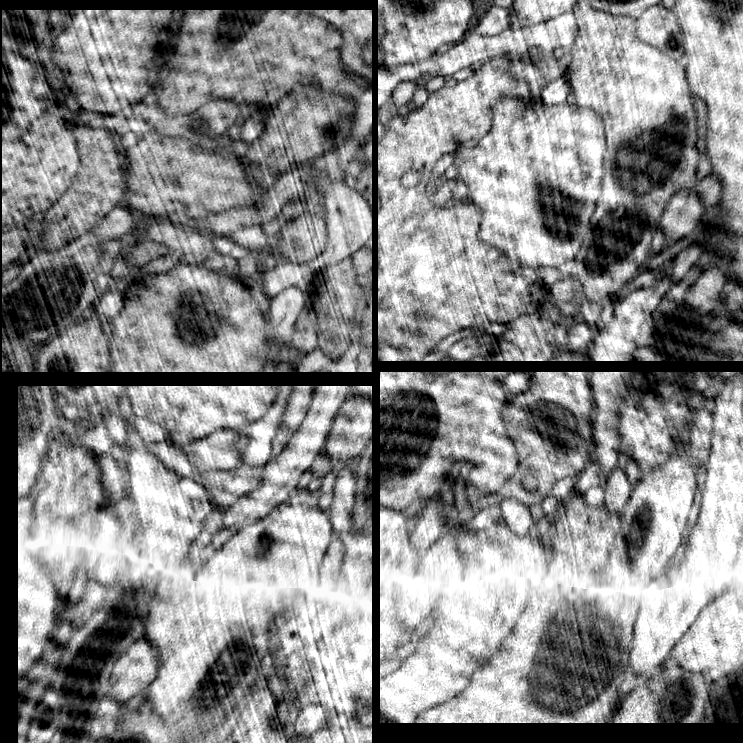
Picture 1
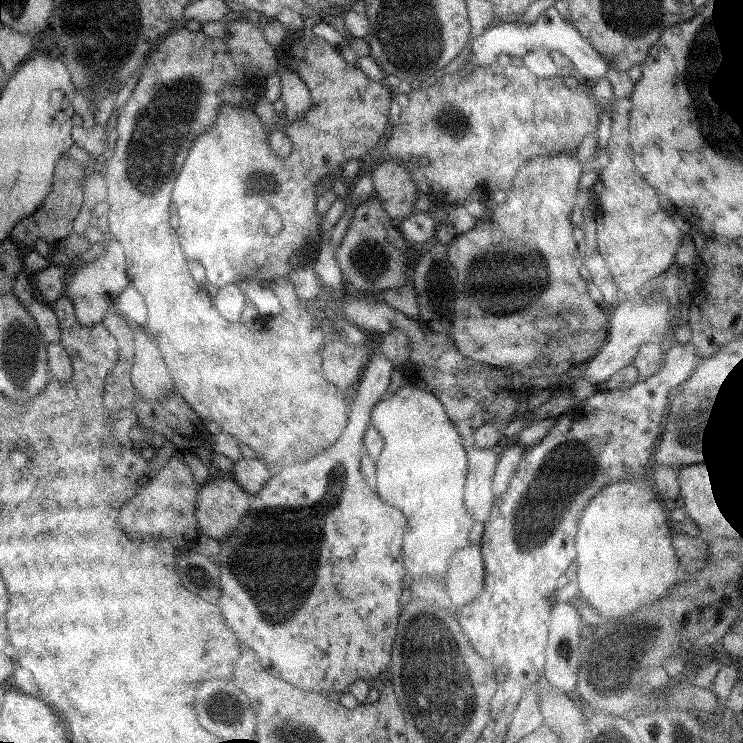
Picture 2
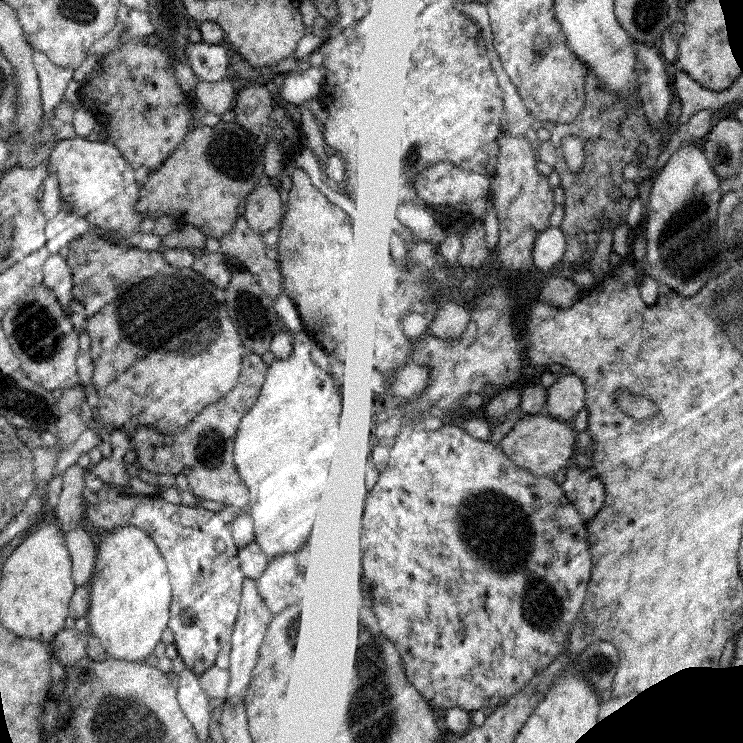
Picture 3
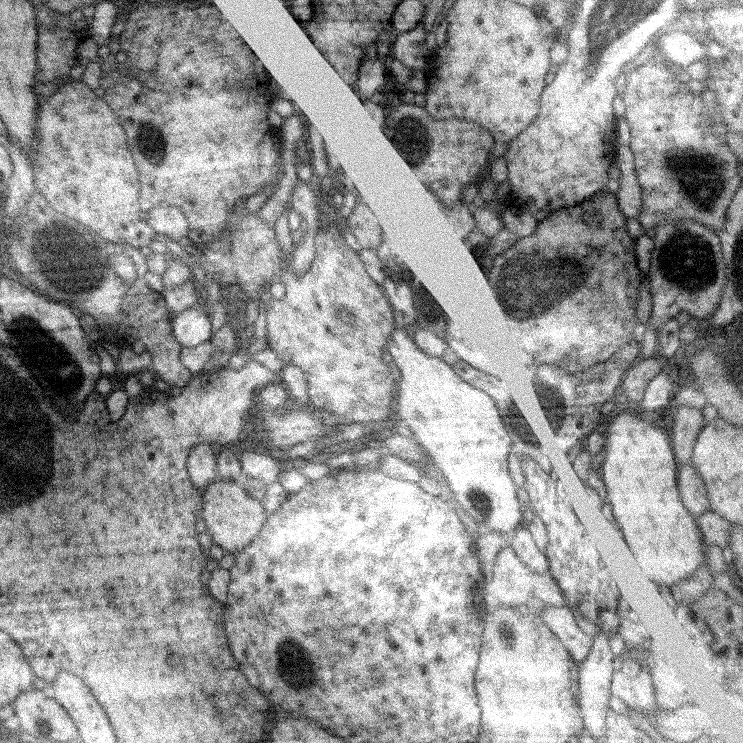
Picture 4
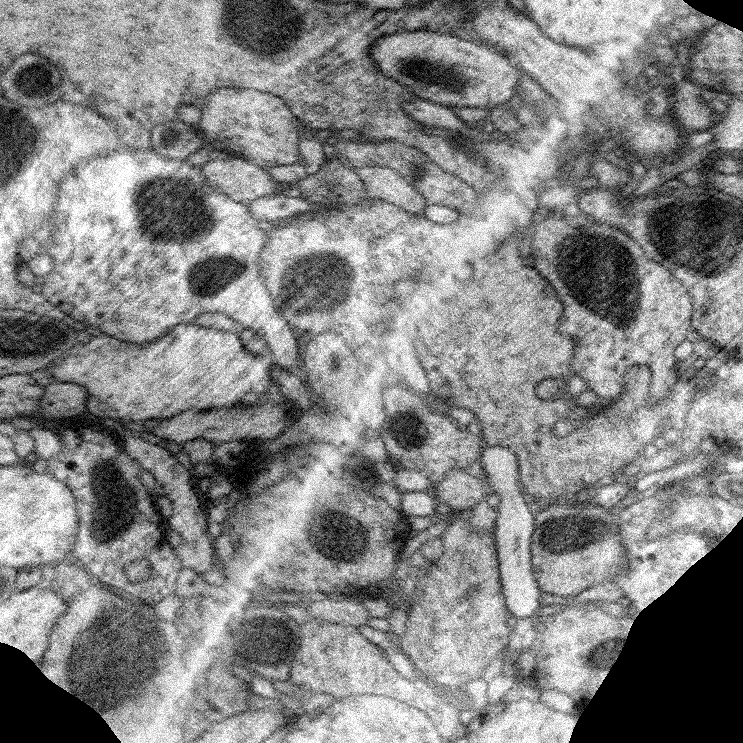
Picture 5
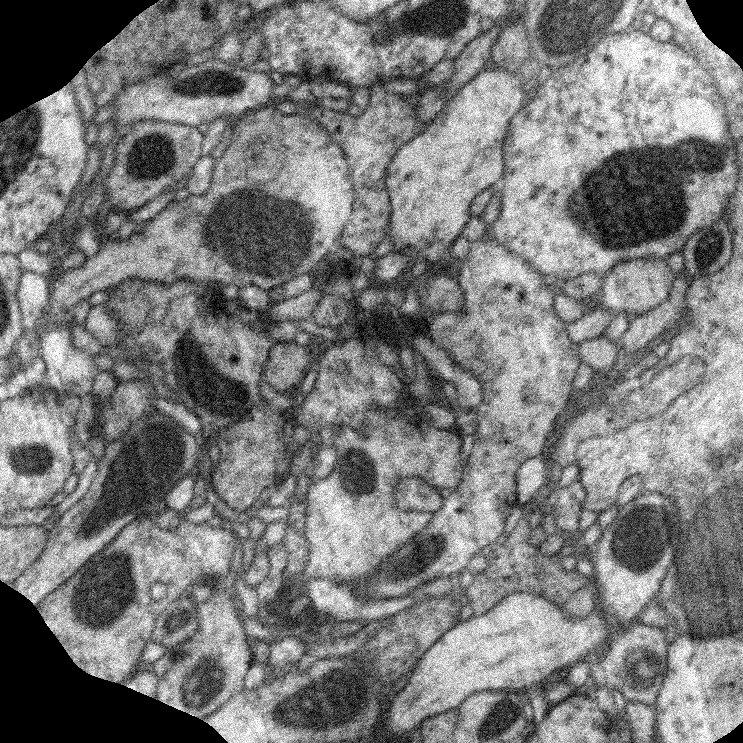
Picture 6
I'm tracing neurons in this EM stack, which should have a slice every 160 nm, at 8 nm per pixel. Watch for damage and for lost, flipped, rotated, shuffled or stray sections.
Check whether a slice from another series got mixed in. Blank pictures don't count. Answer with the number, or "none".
none

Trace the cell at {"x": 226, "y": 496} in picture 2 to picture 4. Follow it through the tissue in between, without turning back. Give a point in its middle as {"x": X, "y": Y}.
{"x": 232, "y": 519}

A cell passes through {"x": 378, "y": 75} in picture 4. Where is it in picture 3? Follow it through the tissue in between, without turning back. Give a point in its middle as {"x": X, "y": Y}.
{"x": 298, "y": 88}

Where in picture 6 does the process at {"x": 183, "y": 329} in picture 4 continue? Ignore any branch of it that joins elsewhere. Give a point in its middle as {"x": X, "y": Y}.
{"x": 532, "y": 478}

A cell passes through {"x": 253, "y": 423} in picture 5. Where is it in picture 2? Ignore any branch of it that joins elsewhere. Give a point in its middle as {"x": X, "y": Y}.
{"x": 482, "y": 462}

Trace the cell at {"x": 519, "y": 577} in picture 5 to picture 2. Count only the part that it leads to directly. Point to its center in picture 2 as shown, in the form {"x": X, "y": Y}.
{"x": 551, "y": 32}

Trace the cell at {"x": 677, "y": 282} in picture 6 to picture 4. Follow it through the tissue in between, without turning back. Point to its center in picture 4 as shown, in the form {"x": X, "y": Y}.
{"x": 201, "y": 465}

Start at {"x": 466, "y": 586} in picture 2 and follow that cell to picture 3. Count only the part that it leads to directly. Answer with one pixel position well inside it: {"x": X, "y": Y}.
{"x": 281, "y": 586}

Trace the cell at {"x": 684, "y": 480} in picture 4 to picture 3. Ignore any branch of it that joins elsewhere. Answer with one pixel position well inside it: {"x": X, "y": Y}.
{"x": 79, "y": 546}

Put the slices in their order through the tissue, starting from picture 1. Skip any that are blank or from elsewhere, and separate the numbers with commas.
1, 5, 2, 6, 3, 4

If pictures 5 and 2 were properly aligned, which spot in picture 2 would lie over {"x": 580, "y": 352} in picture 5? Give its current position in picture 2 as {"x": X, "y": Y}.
{"x": 239, "y": 122}

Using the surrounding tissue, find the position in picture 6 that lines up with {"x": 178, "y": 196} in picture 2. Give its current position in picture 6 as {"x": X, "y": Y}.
{"x": 426, "y": 509}

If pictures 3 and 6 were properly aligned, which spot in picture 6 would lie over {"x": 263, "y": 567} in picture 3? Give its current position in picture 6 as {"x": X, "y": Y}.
{"x": 482, "y": 76}

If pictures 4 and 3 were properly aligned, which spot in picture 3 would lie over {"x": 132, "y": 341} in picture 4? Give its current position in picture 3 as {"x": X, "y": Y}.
{"x": 604, "y": 227}

